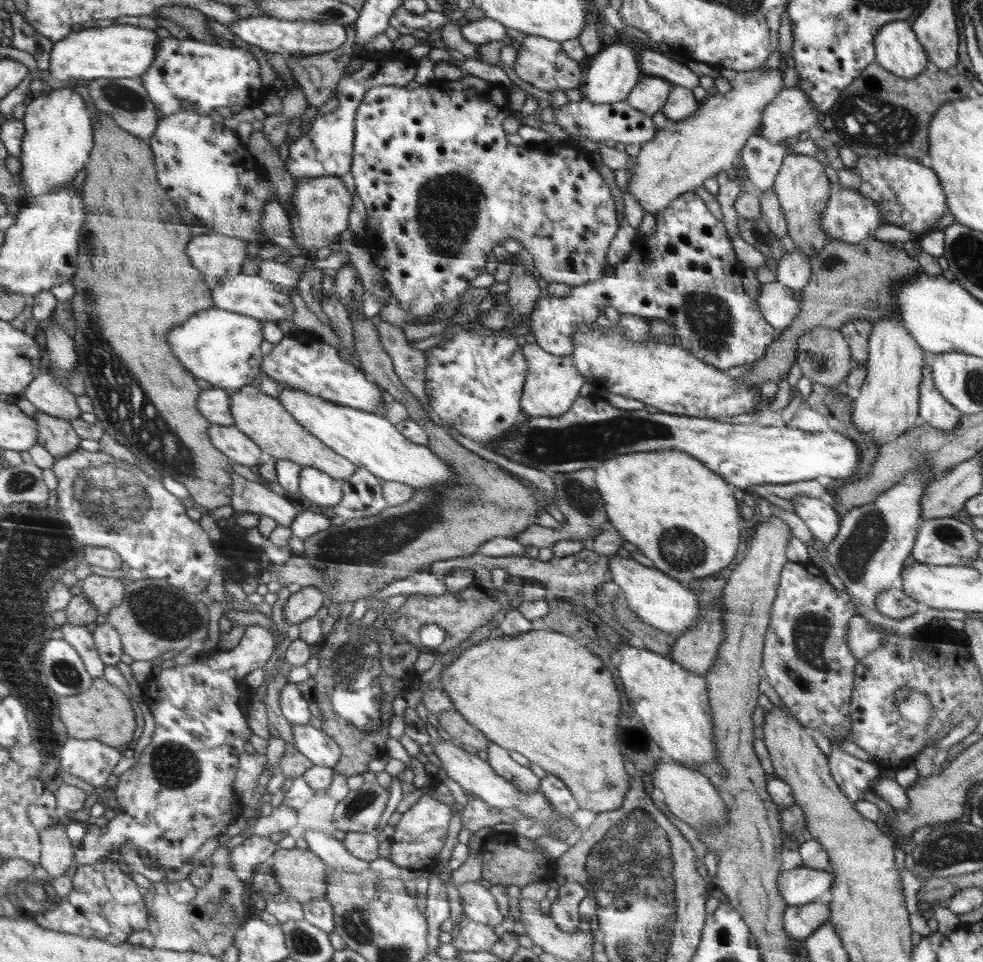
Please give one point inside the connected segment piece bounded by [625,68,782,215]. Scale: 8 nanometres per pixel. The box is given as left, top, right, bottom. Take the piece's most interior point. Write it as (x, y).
(684, 155)

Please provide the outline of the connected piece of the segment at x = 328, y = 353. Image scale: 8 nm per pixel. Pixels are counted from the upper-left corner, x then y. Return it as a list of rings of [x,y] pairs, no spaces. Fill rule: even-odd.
[[[283,337],[273,350],[264,355],[261,371],[273,378],[280,387],[300,389],[312,396],[321,396],[324,400],[376,413],[389,397],[367,374],[340,359],[335,347],[326,342],[302,343],[297,339]]]

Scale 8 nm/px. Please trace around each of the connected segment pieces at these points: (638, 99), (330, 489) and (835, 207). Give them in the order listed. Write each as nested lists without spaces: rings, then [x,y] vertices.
[[[646,76],[632,89],[630,96],[626,98],[627,103],[651,118],[666,104],[673,86],[674,84],[665,78]]]
[[[304,467],[300,471],[299,496],[319,506],[333,507],[343,498],[342,481],[316,467]]]
[[[831,166],[825,167],[825,173],[828,174],[828,179],[832,182],[832,190],[830,190],[826,211],[820,215],[821,229],[824,229],[828,233],[832,241],[844,241],[856,244],[867,238],[874,237],[876,228],[881,224],[886,224],[879,204],[876,204],[875,200],[868,199],[867,196],[864,196],[858,190],[840,187],[838,172]]]

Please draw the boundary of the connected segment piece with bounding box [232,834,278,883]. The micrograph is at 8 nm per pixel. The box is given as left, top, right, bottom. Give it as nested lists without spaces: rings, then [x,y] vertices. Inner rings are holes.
[[[250,835],[232,851],[233,867],[242,882],[251,882],[256,866],[271,862],[278,844],[269,837]]]

